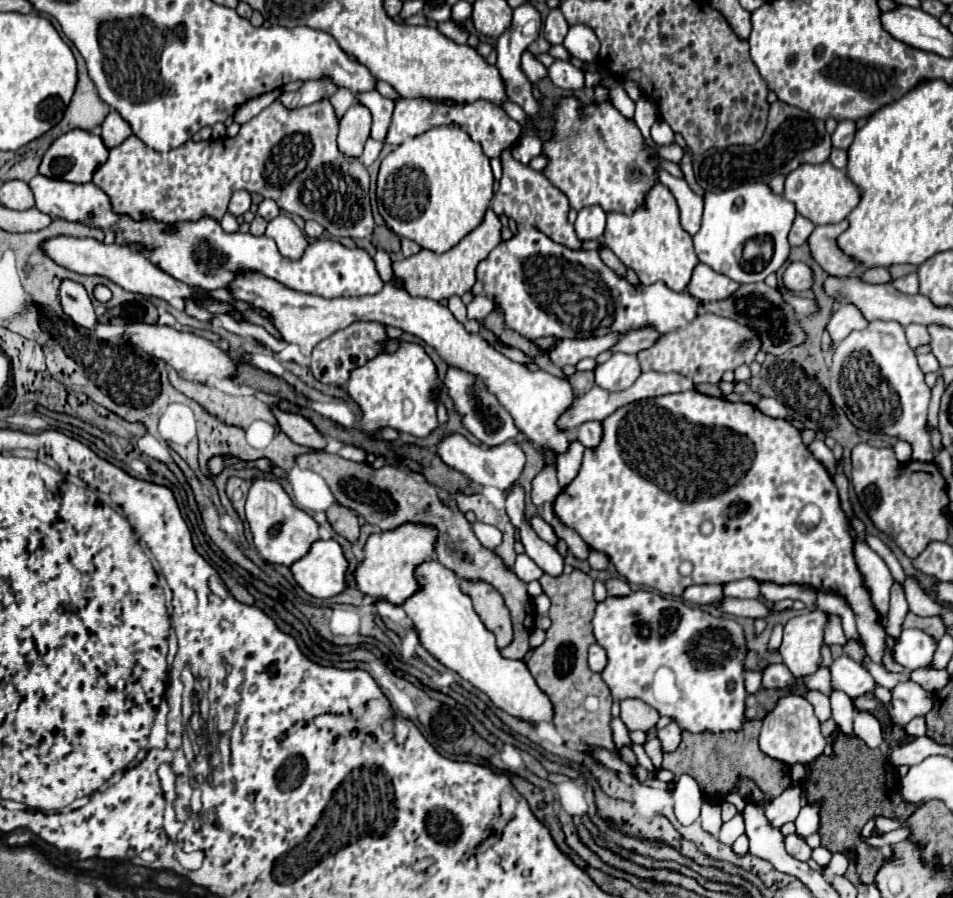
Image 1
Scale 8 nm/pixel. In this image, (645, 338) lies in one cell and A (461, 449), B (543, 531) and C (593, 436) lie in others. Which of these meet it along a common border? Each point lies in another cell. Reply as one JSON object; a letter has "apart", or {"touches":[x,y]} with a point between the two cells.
{"A":"apart","B":"apart","C":"apart"}

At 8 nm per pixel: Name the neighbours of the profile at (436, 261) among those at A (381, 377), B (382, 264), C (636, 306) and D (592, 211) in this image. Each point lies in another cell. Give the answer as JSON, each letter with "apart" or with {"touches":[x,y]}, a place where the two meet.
{"A":"apart","B":{"touches":[392,269]},"C":{"touches":[485,257]},"D":"apart"}

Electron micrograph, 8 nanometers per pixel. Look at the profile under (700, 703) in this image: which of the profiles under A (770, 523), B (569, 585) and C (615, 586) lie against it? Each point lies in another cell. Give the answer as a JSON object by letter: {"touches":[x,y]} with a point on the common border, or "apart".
{"A":{"touches":[657,592]},"B":{"touches":[591,623]},"C":{"touches":[622,595]}}

